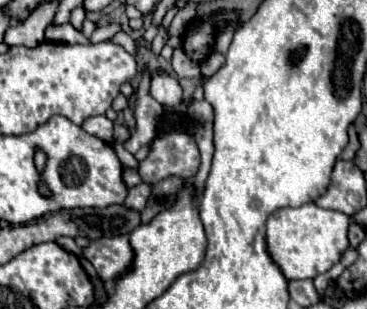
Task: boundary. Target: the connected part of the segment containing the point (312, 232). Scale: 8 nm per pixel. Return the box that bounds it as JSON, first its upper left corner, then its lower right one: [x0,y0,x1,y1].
[267,202,351,280]

